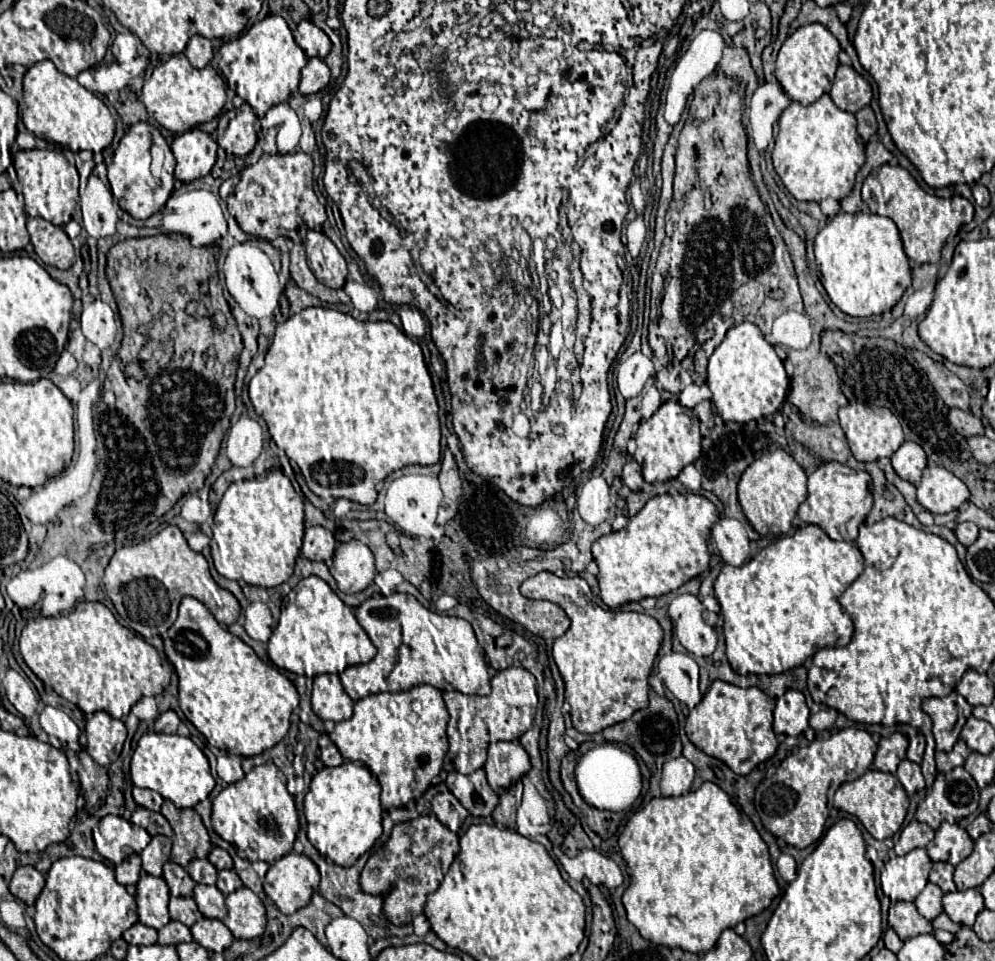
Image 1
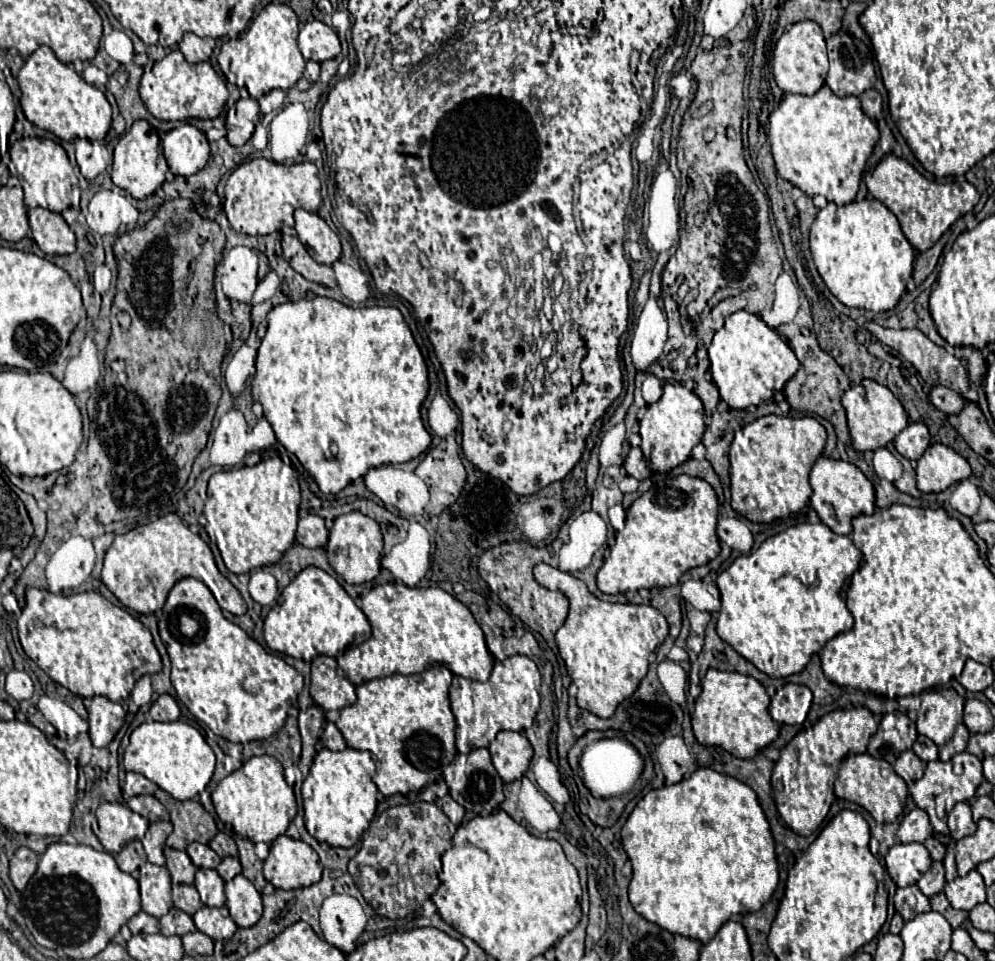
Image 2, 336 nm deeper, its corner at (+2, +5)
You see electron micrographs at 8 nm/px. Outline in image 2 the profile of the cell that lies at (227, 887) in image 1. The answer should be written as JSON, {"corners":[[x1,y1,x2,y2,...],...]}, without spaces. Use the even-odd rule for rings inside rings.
{"corners":[[223,858,221,864,217,866,217,872,219,872,219,876,221,876,225,882,229,882,229,880,233,880,237,874,241,874,241,864,239,864,237,858]]}

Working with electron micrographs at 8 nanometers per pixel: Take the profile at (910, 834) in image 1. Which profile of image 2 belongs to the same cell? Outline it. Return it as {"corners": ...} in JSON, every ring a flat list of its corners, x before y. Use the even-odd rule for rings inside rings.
{"corners":[[915,808,903,818,903,822,897,830,897,840,903,844,925,842,927,838,931,838,931,834,933,834,933,826,929,822,927,812,921,808]]}

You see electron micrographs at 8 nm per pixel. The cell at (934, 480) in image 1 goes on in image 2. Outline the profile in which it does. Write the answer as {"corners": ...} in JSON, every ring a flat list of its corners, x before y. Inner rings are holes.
{"corners":[[931,444,917,462,917,488,925,494,947,490,951,484,971,476,965,458,943,444]]}

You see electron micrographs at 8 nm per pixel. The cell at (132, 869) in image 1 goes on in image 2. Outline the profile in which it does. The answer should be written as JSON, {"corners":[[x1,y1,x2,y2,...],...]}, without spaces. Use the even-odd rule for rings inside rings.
{"corners":[[139,840,129,842,119,854,115,854,115,860,123,872,129,872,129,874,135,872,145,862,145,852,143,852,141,842]]}

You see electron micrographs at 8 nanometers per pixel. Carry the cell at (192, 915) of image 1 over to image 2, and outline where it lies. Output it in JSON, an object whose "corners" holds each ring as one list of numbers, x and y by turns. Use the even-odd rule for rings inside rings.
{"corners":[[175,884,173,886,173,904,175,904,175,908,179,908,191,916,203,906,199,900,199,892,187,884]]}

